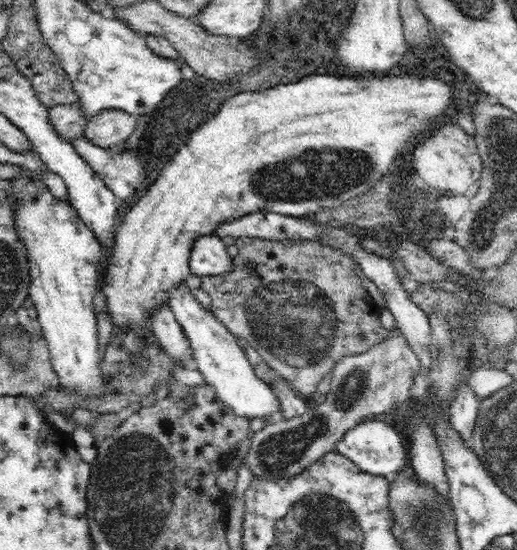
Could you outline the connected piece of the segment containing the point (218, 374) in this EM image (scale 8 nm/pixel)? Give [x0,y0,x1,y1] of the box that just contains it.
[170,285,284,422]

